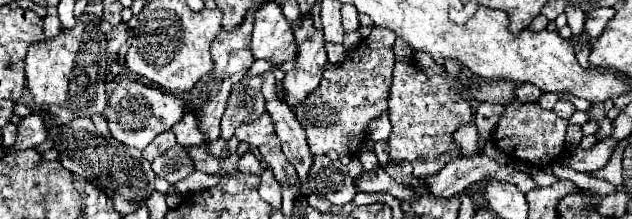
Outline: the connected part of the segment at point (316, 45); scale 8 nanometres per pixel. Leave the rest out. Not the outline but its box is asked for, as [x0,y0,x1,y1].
[282,17,328,111]

